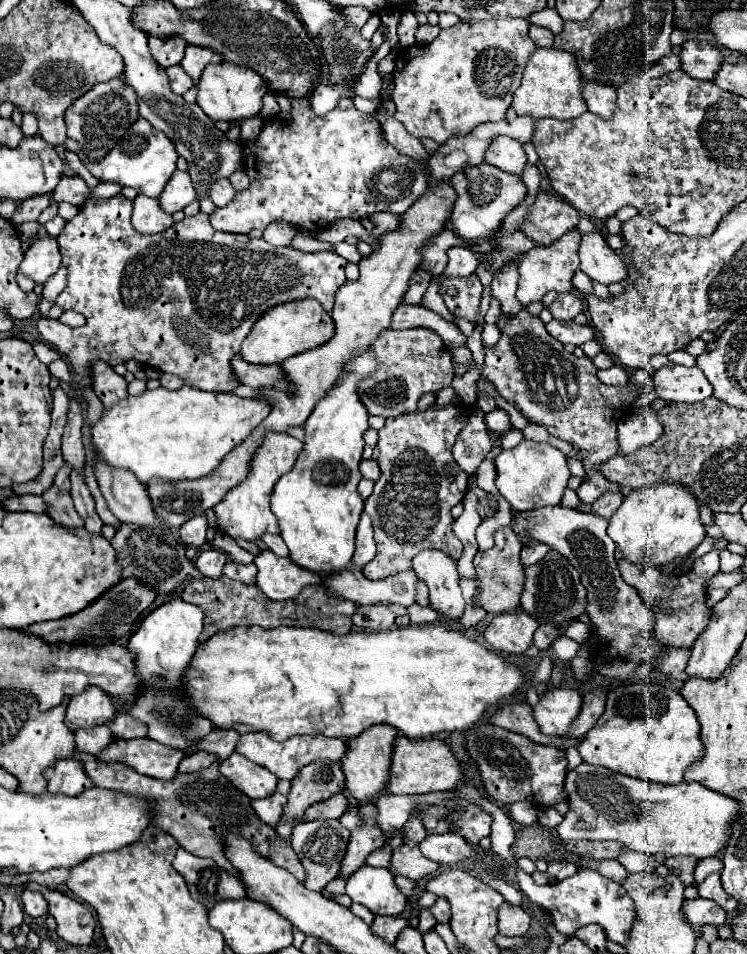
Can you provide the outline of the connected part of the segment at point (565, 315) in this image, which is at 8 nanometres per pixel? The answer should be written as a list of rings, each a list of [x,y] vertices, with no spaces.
[[[570,292],[558,294],[558,298],[548,306],[552,316],[558,318],[558,320],[564,320],[564,322],[574,320],[582,312],[582,308],[584,308],[582,300],[576,294],[570,294]]]

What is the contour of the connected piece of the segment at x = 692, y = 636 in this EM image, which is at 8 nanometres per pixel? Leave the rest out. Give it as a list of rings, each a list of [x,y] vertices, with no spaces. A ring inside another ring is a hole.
[[[720,538],[716,540],[716,548],[710,550],[694,562],[692,570],[680,576],[674,574],[660,574],[658,568],[636,568],[636,564],[628,564],[628,560],[620,560],[618,568],[622,572],[622,578],[630,584],[636,586],[640,592],[642,600],[656,612],[656,628],[654,634],[662,644],[674,646],[674,648],[690,648],[696,640],[696,636],[706,628],[710,610],[706,608],[706,578],[717,574],[720,571],[720,551],[726,549],[728,540]]]

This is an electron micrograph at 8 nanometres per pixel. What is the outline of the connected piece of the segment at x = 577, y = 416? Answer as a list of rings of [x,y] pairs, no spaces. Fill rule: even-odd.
[[[522,308],[514,316],[500,314],[500,340],[490,348],[484,346],[484,364],[480,376],[494,386],[498,396],[510,402],[524,418],[542,424],[558,438],[570,442],[586,468],[586,480],[576,490],[582,504],[592,504],[600,494],[620,490],[618,484],[608,482],[596,468],[610,456],[618,454],[617,424],[620,412],[630,408],[630,402],[646,392],[632,384],[606,386],[596,376],[596,366],[588,356],[574,356],[564,350],[562,342],[552,338],[538,316]]]

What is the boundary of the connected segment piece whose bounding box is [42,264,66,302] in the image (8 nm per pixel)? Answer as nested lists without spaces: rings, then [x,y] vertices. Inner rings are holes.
[[[62,264],[60,270],[58,270],[58,274],[56,274],[48,284],[44,284],[44,292],[42,292],[42,296],[48,298],[48,300],[52,302],[52,300],[62,292],[64,286],[66,286],[66,266]]]

